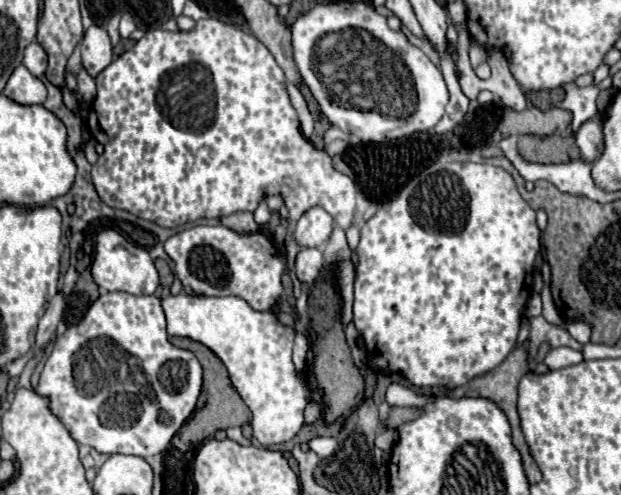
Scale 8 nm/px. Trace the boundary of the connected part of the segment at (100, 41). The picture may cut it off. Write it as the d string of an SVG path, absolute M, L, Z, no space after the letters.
M90 25L82 39L82 65L84 69L96 77L104 67L112 63L112 45L106 29L100 25Z

